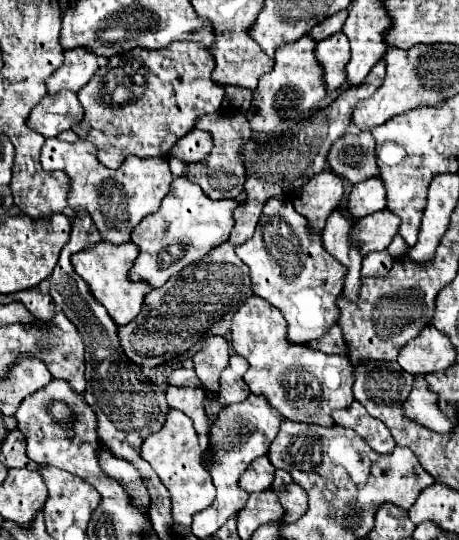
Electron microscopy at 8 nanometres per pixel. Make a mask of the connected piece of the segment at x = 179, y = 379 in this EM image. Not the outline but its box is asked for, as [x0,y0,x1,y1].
[167,367,207,391]

